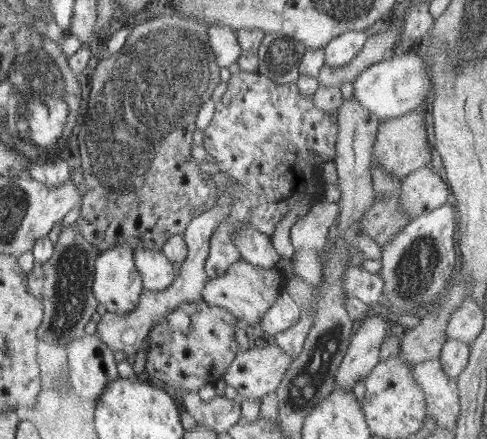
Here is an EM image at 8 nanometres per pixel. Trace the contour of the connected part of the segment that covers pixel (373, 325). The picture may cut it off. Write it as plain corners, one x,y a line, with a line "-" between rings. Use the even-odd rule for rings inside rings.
384,314
381,316
367,316
366,319
357,322
356,329
353,331
351,341
343,356
342,362
335,374
335,386
343,390
352,390
355,382
365,380
370,371
379,363
380,346
385,341
386,333
390,331
391,323
384,322

